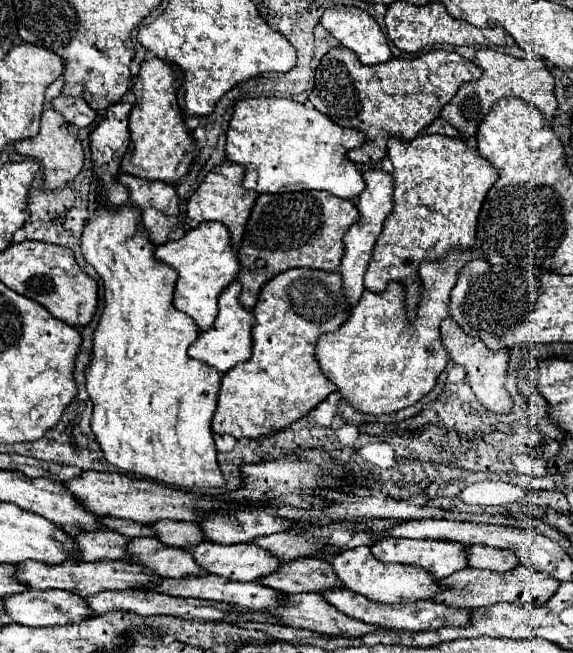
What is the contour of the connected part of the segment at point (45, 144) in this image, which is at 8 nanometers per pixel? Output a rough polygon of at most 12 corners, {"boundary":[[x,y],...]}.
{"boundary":[[52,108],[40,132],[14,144],[42,166],[44,188],[74,180],[84,164],[78,136]]}

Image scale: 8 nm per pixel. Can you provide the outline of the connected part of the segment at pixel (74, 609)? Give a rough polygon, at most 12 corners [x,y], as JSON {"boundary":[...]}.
{"boundary":[[24,590],[2,598],[22,626],[72,624],[90,616],[82,596]]}

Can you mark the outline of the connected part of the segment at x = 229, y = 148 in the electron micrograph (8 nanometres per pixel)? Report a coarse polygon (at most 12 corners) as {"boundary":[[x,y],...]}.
{"boundary":[[308,104],[234,106],[226,158],[258,194],[354,200],[362,142]]}

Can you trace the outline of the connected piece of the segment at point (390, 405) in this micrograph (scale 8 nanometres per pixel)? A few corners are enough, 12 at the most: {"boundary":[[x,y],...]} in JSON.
{"boundary":[[422,264],[412,324],[402,284],[364,290],[318,338],[342,400],[382,416],[416,404],[450,360],[438,326],[458,270]]}

